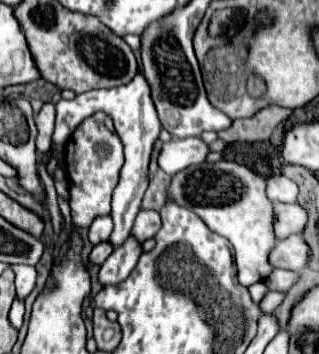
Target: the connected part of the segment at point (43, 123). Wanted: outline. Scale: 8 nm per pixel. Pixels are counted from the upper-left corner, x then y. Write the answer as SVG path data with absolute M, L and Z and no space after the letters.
M45 103L43 109L35 115L35 123L37 123L37 129L39 129L39 135L37 135L39 149L49 149L51 147L53 125L55 125L55 105Z

